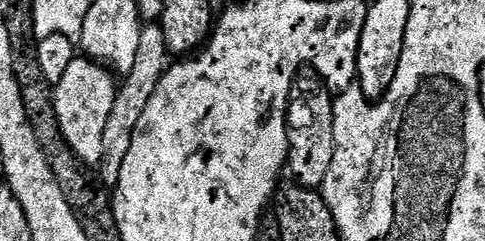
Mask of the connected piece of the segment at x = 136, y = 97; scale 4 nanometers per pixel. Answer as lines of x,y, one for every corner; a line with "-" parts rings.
159,24
145,25
140,31
138,57
134,59
134,68
130,68
128,75
119,83
114,108
110,108
110,120
106,120
106,132
102,140
102,178
105,183
114,184
118,180
122,160
126,160
126,152
130,152
130,140
134,140
134,128
138,128
138,120
142,120
142,112
146,112
146,104
150,96
154,96
154,88
158,88
158,80
162,80
169,65
170,55
166,48
166,36
162,36
162,28

